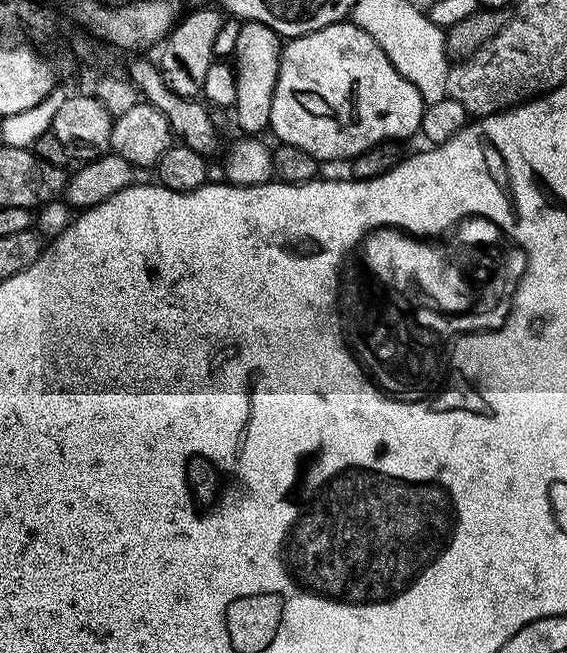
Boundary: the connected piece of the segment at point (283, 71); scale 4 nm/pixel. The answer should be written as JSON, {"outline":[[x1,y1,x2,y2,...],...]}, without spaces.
{"outline":[[341,22,305,36,293,36,281,47,270,128,276,131,280,144,309,152,317,161,348,162,385,140,404,142,407,136,417,135,425,107,419,90,394,68,375,38,353,22]]}

